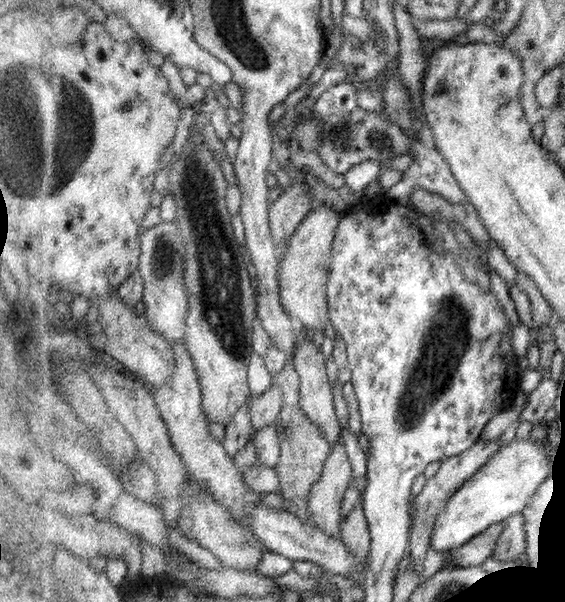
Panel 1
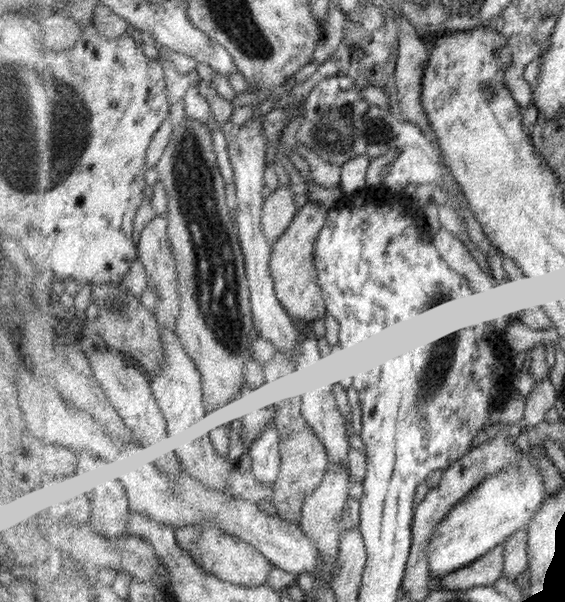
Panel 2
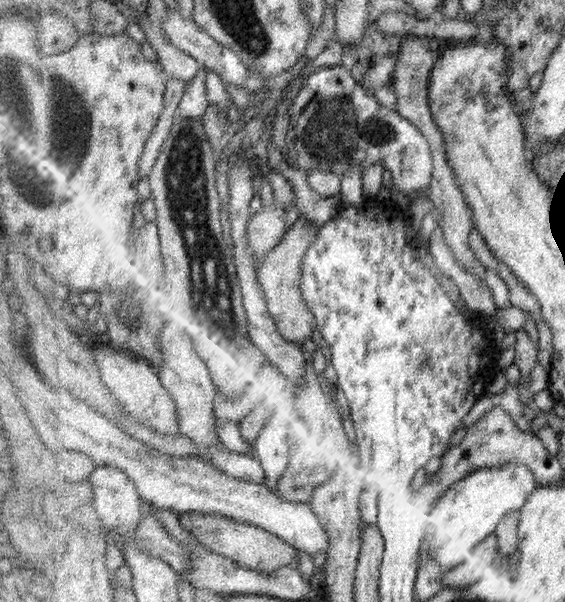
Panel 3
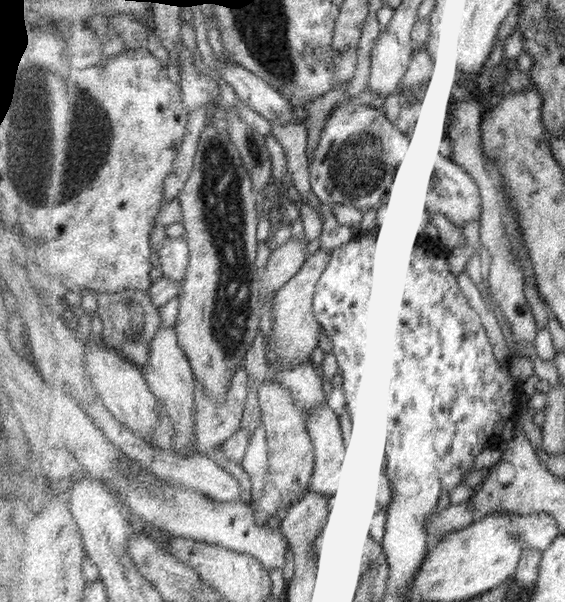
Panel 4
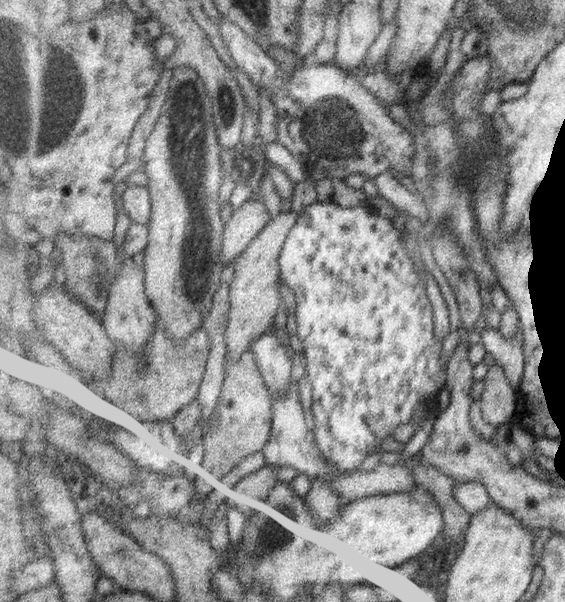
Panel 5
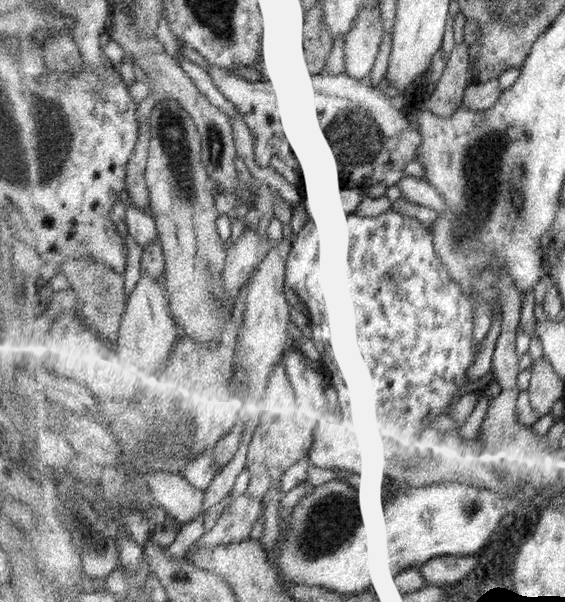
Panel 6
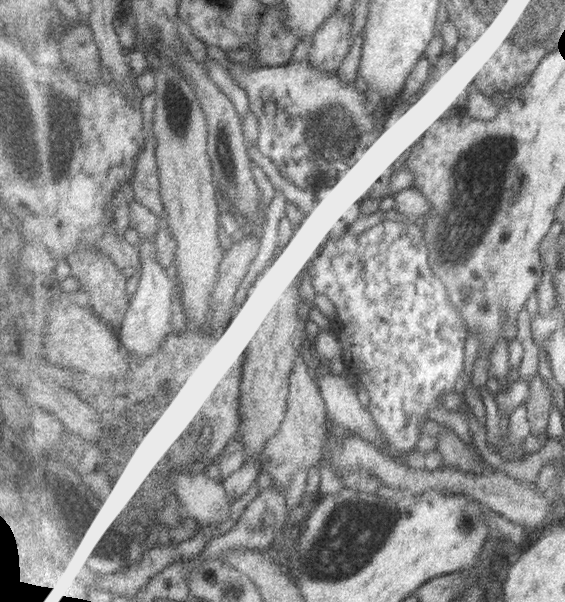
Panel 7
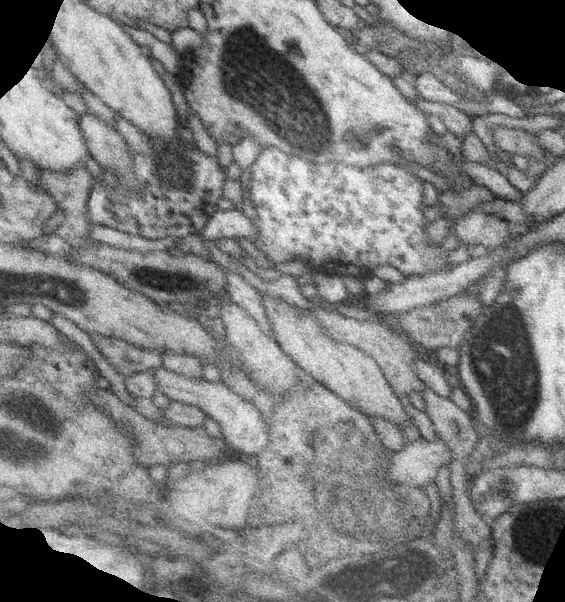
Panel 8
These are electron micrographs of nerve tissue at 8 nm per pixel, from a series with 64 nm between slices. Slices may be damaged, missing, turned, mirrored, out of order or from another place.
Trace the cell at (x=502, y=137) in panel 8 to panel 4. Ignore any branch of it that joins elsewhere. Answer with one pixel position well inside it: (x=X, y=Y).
(x=556, y=431)

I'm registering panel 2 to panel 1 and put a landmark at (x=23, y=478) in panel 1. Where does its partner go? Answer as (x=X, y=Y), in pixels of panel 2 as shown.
(x=23, y=468)

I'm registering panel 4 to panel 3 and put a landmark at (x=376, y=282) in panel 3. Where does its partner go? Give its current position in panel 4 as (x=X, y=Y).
(x=419, y=307)

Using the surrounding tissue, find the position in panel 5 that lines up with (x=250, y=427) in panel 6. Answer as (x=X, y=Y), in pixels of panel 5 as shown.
(x=205, y=409)

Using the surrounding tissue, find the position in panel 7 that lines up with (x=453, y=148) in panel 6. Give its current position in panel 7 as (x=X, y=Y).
(x=454, y=159)

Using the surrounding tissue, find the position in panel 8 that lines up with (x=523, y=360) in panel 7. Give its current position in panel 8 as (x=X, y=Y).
(x=445, y=120)

